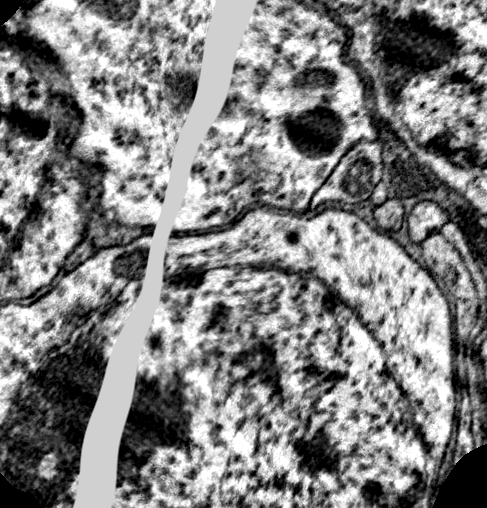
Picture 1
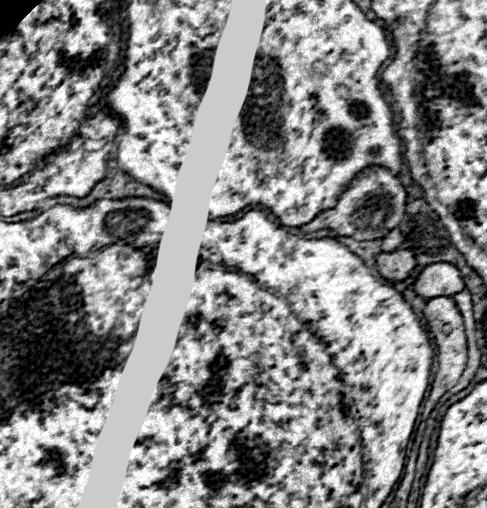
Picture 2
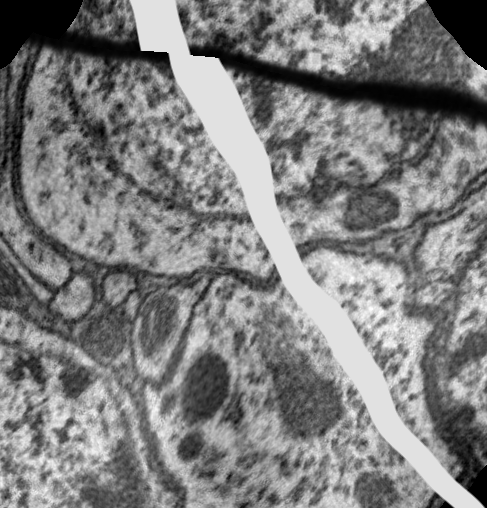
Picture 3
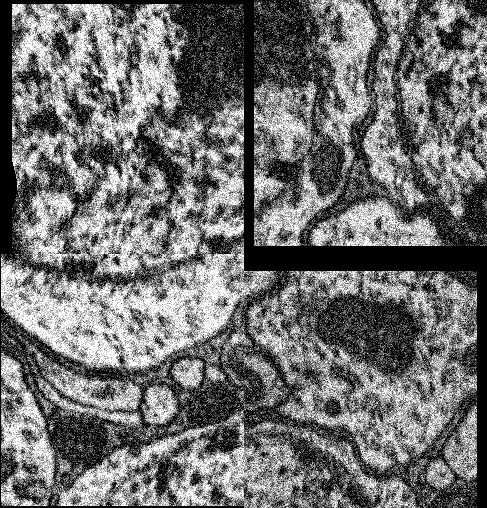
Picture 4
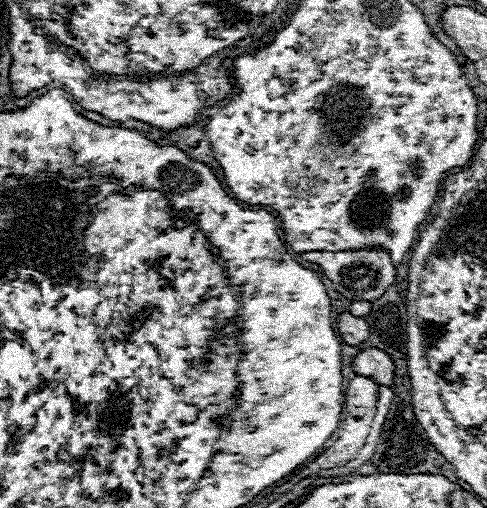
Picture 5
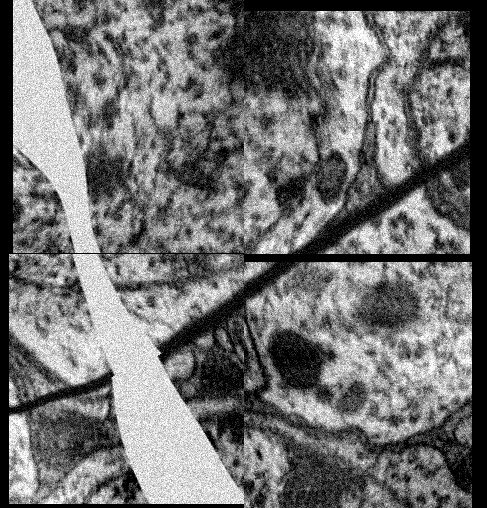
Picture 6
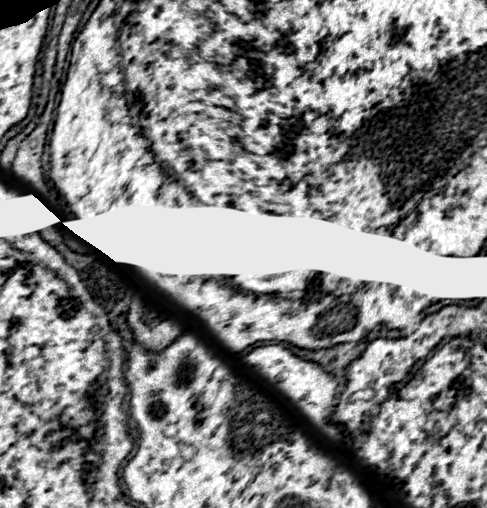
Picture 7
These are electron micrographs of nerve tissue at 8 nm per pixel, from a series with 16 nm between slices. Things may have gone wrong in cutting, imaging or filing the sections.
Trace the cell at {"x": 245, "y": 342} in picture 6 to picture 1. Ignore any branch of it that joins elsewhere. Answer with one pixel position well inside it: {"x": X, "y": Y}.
{"x": 356, "y": 174}

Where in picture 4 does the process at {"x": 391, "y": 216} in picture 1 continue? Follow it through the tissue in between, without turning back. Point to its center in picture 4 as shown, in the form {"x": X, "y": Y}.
{"x": 188, "y": 372}

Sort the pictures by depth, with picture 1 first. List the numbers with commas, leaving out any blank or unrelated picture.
1, 6, 5, 3, 2, 7, 4

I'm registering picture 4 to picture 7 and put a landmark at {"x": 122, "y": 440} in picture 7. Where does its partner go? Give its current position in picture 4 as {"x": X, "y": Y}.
{"x": 343, "y": 448}

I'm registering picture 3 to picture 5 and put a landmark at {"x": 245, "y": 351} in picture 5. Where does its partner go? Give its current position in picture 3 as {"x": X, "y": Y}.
{"x": 147, "y": 196}

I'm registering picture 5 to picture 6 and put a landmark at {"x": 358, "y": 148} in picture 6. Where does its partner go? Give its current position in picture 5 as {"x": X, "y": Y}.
{"x": 154, "y": 145}

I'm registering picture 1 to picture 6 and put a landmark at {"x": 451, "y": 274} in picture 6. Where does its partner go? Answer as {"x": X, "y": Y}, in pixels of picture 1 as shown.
{"x": 119, "y": 68}

